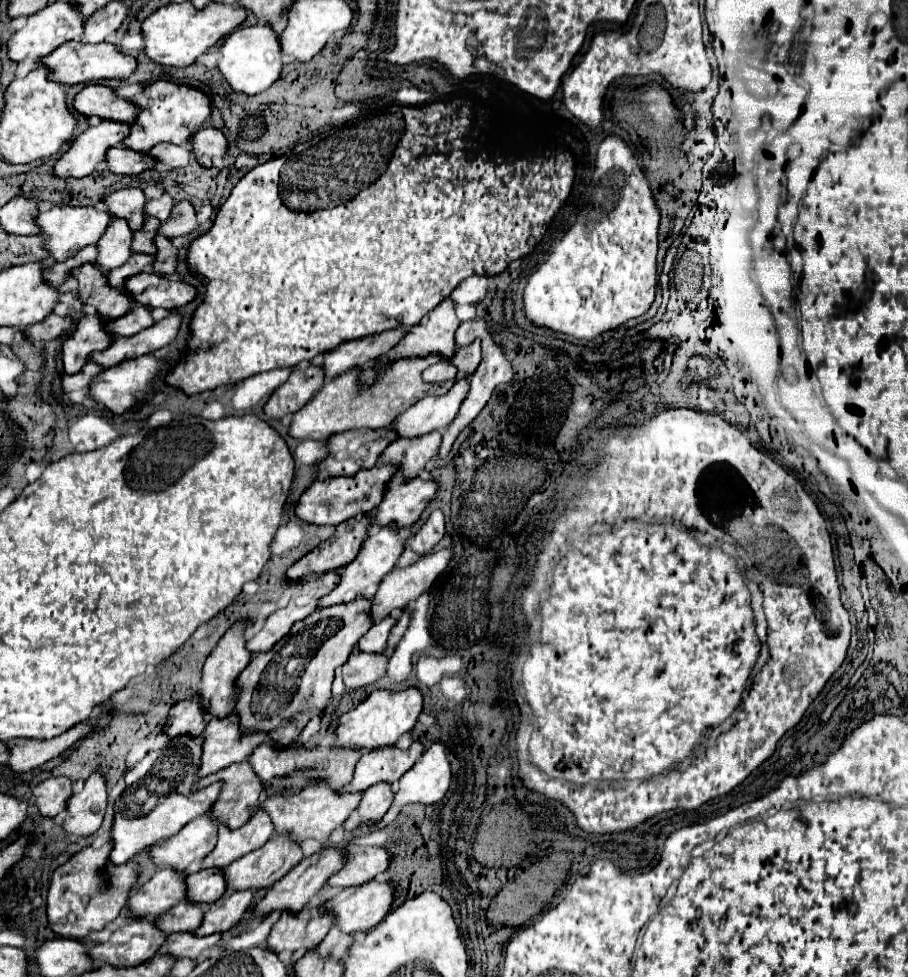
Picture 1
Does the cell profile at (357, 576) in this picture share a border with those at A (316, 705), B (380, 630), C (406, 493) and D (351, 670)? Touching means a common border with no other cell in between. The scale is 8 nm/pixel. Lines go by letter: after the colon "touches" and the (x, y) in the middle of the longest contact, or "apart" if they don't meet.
A: touches (345, 602)
B: apart
C: touches (387, 524)
D: apart

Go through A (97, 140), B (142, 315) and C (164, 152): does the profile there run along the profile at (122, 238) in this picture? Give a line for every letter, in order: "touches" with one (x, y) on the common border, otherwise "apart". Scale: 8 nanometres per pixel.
A: apart
B: apart
C: apart

